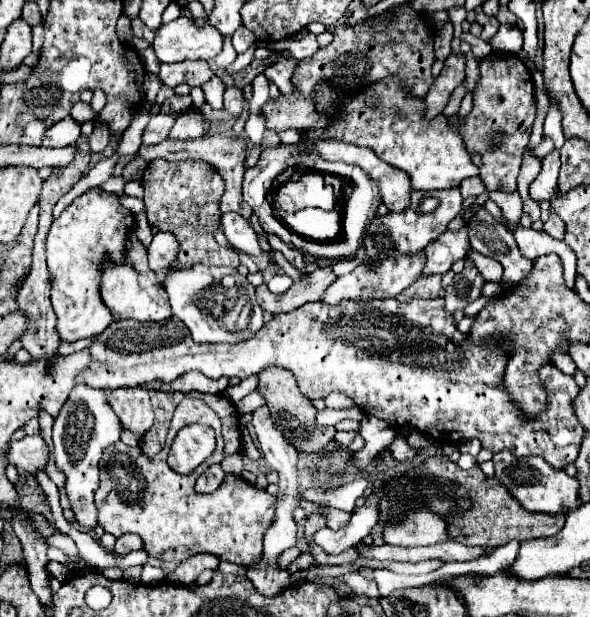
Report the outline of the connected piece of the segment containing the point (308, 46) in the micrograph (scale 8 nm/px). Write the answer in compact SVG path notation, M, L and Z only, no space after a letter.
M313 33L307 35L307 37L303 37L303 39L294 40L290 38L275 41L274 43L275 52L290 50L292 56L297 59L297 61L311 57L313 53L317 53L317 49L319 49L319 43L317 43L317 37L315 37Z

